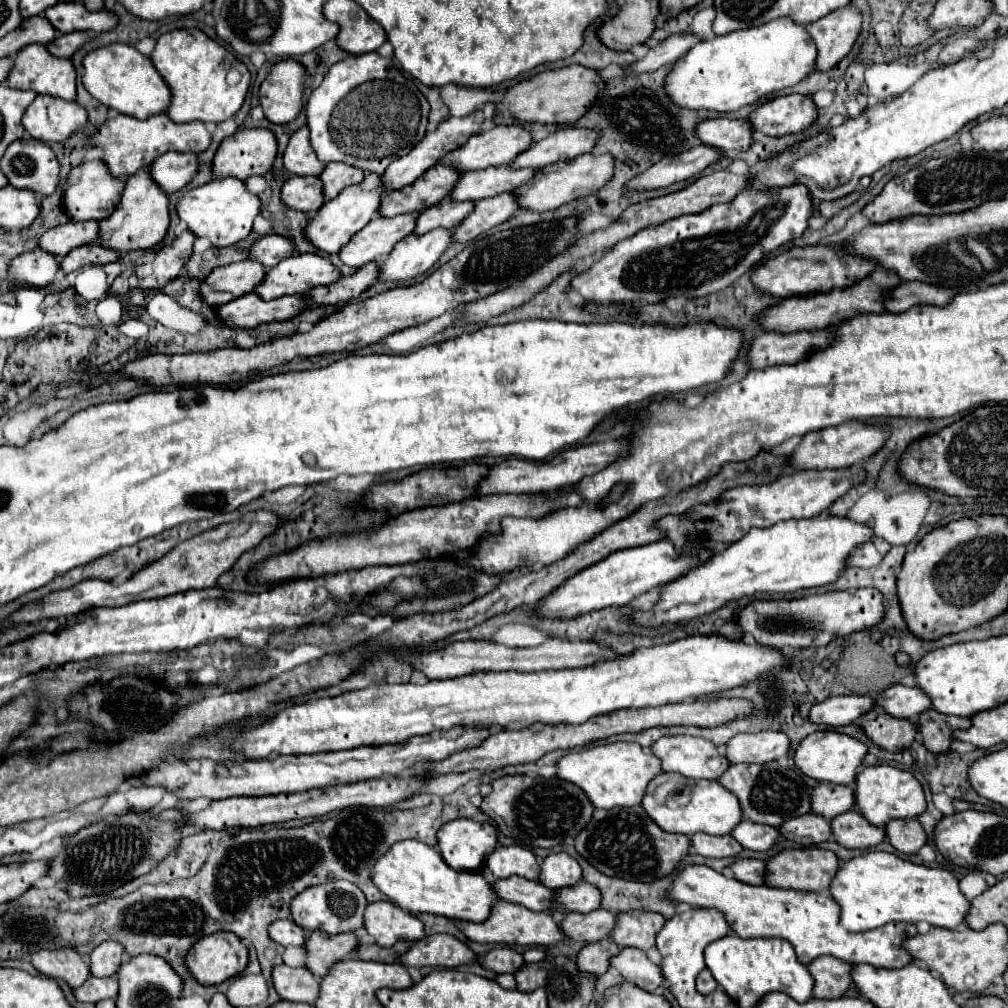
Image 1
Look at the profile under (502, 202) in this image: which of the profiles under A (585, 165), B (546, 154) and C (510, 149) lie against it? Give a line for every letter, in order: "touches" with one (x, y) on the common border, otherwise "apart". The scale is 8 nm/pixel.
A: touches (518, 199)
B: apart
C: apart

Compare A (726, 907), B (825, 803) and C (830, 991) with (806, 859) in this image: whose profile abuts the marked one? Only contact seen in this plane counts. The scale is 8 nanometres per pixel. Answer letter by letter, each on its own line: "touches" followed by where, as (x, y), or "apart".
A: touches (794, 889)
B: apart
C: apart

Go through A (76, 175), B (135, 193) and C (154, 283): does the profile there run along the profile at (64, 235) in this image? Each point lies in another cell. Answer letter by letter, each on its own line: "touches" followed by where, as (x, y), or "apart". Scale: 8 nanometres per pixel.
A: touches (85, 219)
B: touches (98, 230)
C: apart

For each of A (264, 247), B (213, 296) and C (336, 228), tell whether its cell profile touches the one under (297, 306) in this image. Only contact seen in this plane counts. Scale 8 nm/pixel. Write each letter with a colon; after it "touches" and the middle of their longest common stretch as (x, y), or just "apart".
A: apart
B: touches (236, 297)
C: apart

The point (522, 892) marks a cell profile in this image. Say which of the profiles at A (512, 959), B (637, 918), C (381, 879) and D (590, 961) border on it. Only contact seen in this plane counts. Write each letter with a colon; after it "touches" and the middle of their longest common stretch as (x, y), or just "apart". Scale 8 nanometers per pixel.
A: apart
B: apart
C: touches (495, 891)
D: apart

